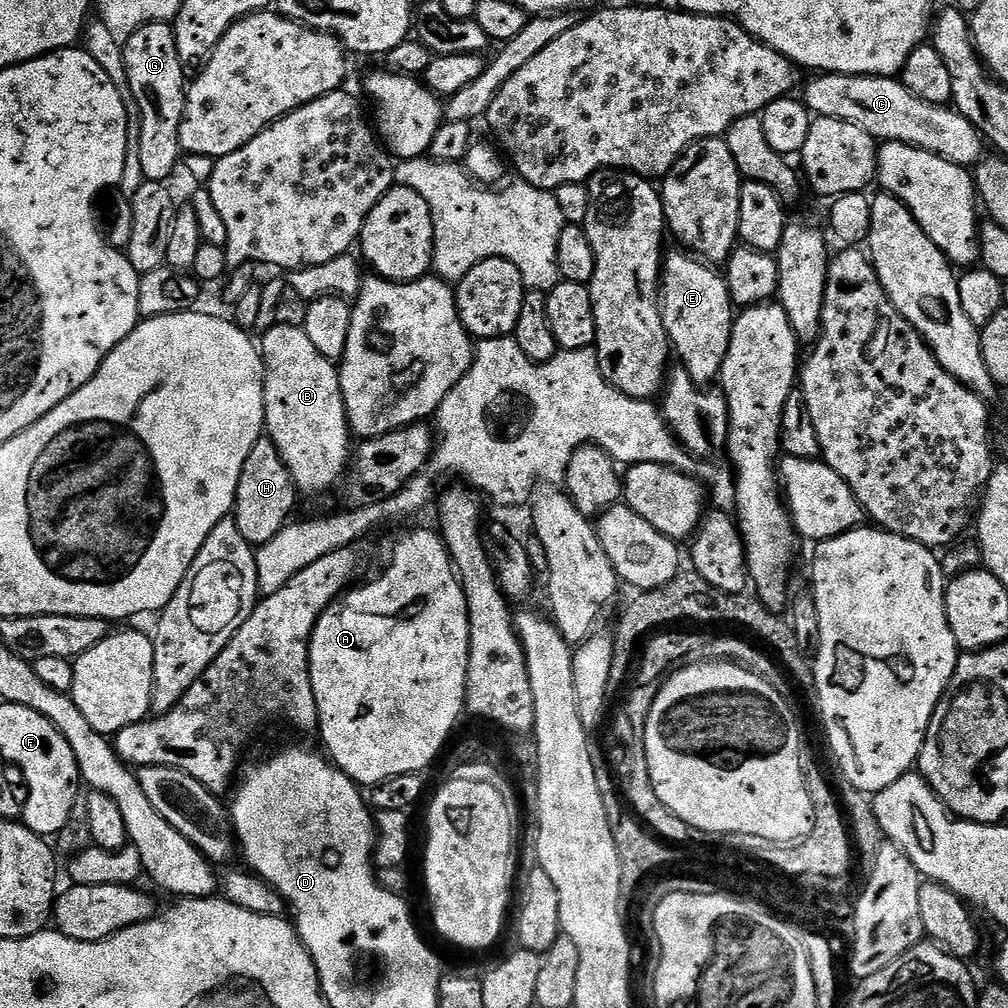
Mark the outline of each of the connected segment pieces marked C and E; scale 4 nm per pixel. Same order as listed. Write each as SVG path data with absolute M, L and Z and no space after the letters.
M820 74L803 85L802 103L813 117L838 118L842 122L850 122L866 134L870 134L877 142L901 140L922 150L930 150L942 158L955 164L975 166L980 163L986 152L986 141L980 131L970 123L962 114L943 104L931 104L918 98L899 79L890 76L838 76L835 74Z
M684 250L669 251L662 260L662 299L660 313L664 315L664 325L668 331L668 343L680 355L679 363L688 371L695 384L708 386L719 377L726 350L730 350L732 337L732 321L734 319L734 305L732 295L728 293L728 282L720 276L715 267L709 266L703 260Z

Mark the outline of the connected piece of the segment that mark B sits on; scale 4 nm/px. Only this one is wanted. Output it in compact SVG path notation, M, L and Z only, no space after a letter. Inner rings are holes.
M277 322L263 333L262 355L264 357L264 426L266 435L278 446L288 473L292 475L297 489L304 492L324 492L332 483L345 475L350 463L350 429L344 399L340 393L340 374L337 365L322 358L314 342L306 338L303 327Z

